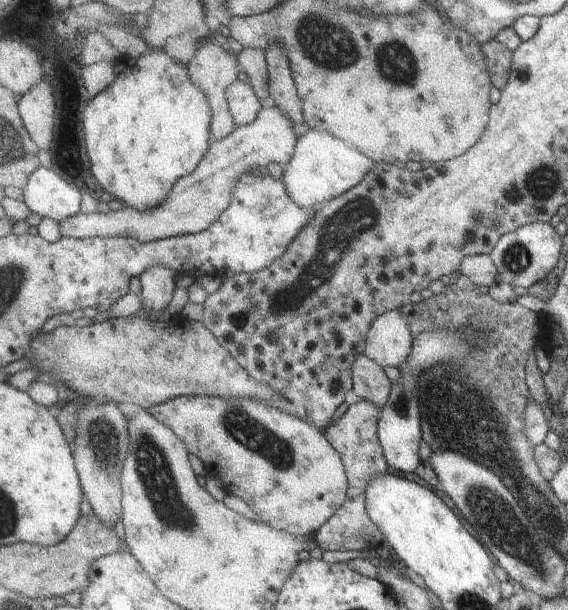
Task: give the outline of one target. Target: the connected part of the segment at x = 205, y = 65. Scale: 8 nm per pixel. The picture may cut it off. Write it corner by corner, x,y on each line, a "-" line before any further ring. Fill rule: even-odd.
207,39
206,44
199,47
194,60
188,65
188,73
191,75
192,82
196,82
196,86
200,86
210,100
213,113
212,139
215,141
231,136
238,128
230,114
226,90
238,80
238,74
241,71
238,55
232,50
227,52
224,48
220,48
220,44
212,39

